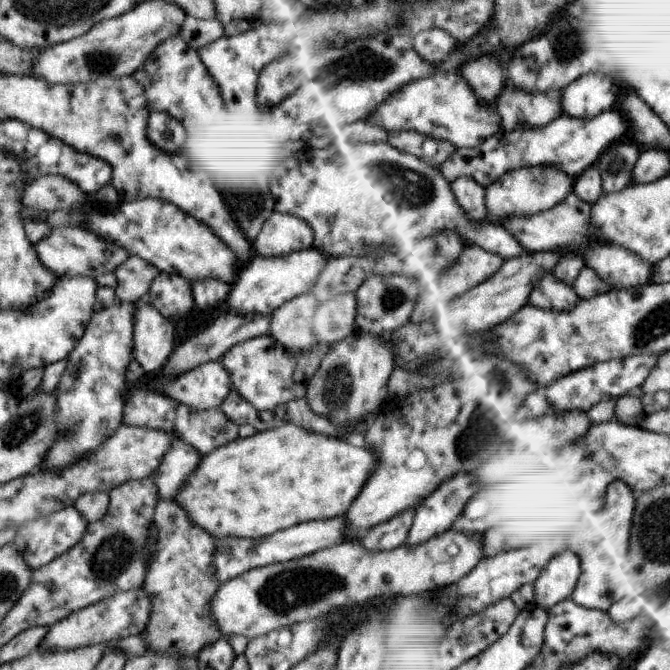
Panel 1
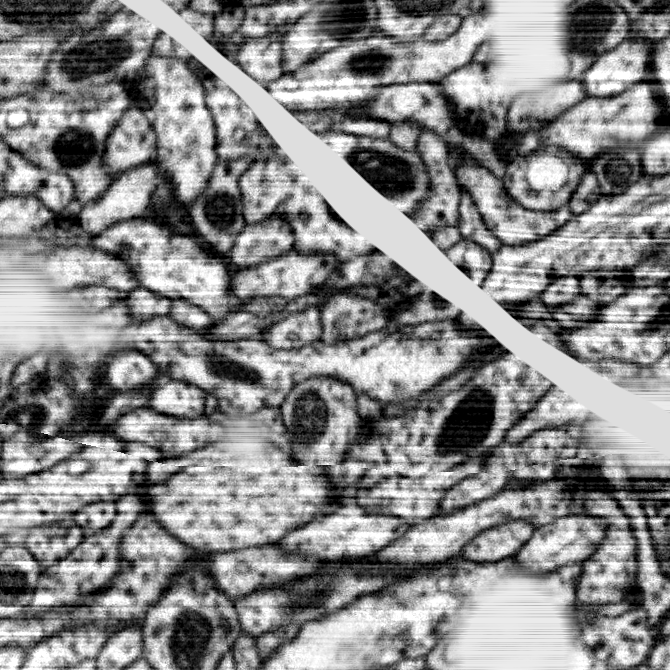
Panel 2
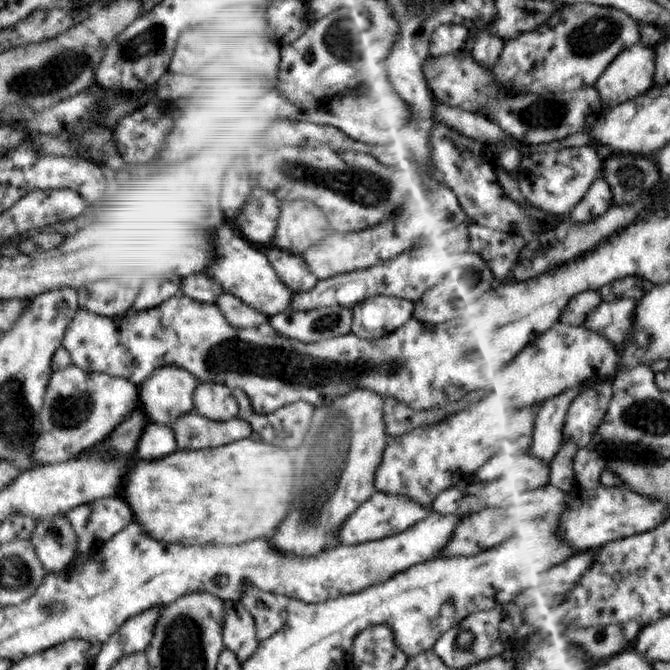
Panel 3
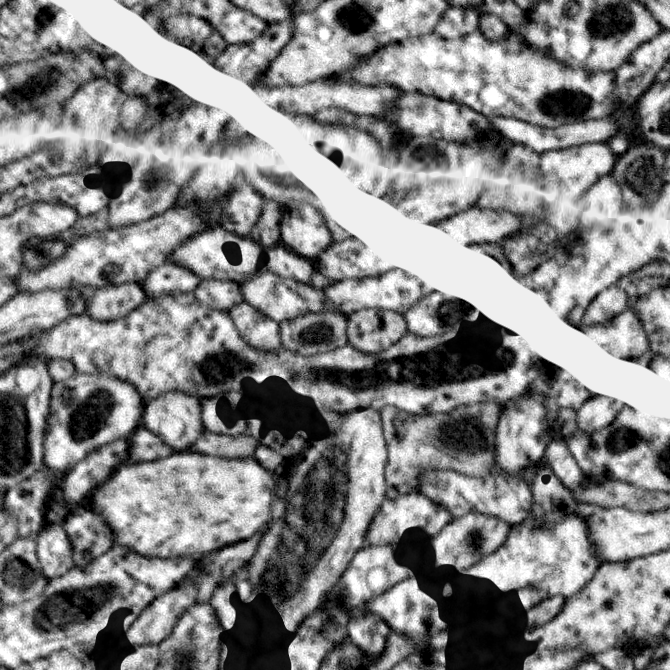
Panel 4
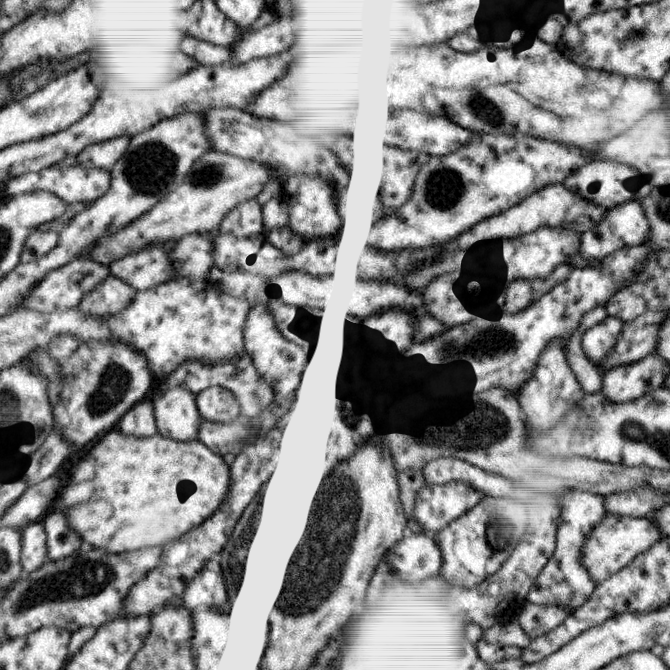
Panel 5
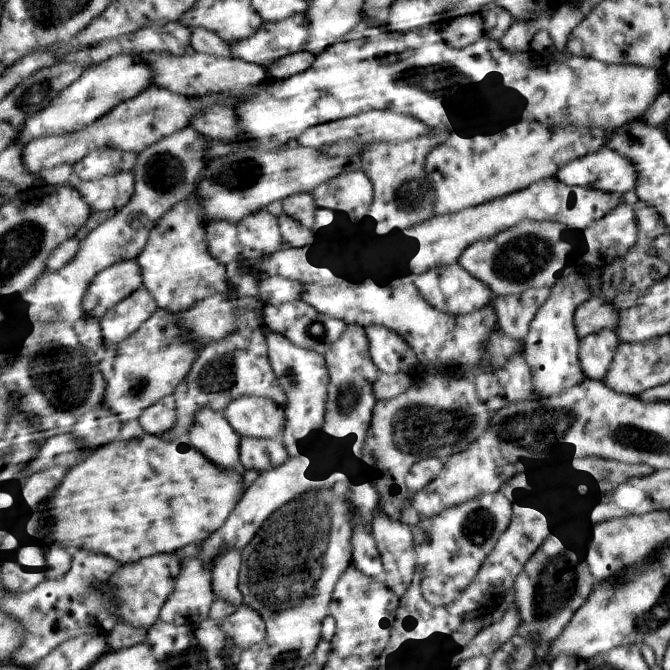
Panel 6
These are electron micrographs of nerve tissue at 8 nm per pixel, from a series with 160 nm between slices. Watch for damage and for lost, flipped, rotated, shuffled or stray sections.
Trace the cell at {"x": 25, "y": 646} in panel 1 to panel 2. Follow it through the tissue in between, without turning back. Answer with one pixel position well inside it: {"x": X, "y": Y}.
{"x": 5, "y": 666}

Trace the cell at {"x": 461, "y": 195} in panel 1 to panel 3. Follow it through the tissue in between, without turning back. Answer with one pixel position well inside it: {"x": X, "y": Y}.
{"x": 500, "y": 250}

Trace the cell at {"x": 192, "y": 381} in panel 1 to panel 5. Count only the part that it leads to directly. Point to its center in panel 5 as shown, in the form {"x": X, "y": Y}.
{"x": 218, "y": 405}

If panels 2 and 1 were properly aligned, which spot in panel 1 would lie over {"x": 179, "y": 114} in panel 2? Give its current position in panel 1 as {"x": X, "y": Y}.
{"x": 205, "y": 110}

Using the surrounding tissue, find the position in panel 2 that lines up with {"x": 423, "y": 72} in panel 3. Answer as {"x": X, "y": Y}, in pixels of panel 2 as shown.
{"x": 424, "y": 62}

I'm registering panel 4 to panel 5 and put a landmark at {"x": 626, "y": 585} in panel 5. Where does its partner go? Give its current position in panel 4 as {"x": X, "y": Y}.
{"x": 600, "y": 599}

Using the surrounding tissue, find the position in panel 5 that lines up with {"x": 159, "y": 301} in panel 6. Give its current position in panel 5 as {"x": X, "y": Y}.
{"x": 148, "y": 299}

